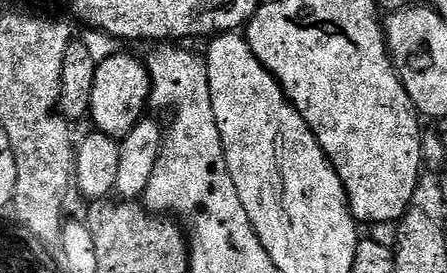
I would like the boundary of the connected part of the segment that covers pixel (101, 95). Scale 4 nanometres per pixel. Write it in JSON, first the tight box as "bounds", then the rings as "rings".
{"bounds":[88,51,151,139],"rings":[[[118,51],[97,61],[94,87],[88,116],[93,119],[96,132],[103,137],[122,139],[146,116],[145,104],[151,101],[151,82],[144,60]]]}

